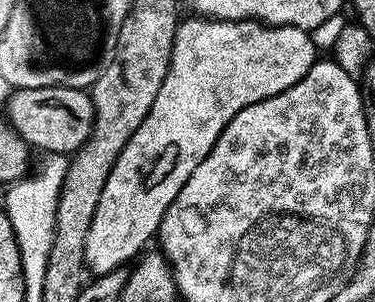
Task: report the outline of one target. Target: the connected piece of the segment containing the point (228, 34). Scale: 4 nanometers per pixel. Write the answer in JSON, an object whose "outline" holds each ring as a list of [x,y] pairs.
{"outline":[[[189,16],[186,22],[184,19],[178,25],[163,88],[159,88],[159,96],[155,96],[155,104],[151,104],[151,112],[147,112],[143,124],[135,128],[135,136],[131,136],[123,152],[119,152],[119,160],[115,160],[111,176],[107,176],[103,184],[103,196],[99,196],[85,245],[85,268],[90,275],[100,276],[122,269],[149,246],[152,238],[154,241],[158,237],[163,216],[167,208],[171,208],[175,196],[179,196],[179,188],[187,184],[191,172],[195,172],[211,148],[215,148],[215,140],[219,140],[235,112],[243,112],[243,108],[259,104],[259,100],[279,96],[279,92],[299,84],[299,80],[307,76],[319,58],[313,38],[308,30],[294,26],[267,26],[256,20],[228,22]]]}

